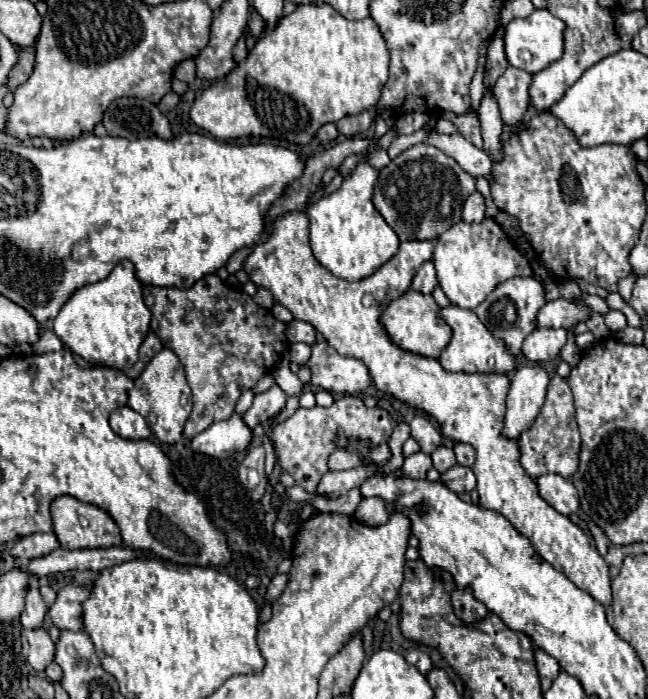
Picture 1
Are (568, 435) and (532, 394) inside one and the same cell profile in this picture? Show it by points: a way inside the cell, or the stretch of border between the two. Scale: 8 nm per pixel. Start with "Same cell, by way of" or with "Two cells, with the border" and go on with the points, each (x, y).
Two cells, with the border (518, 440), (520, 435), (523, 435), (532, 427), (538, 413), (540, 413), (551, 378)

